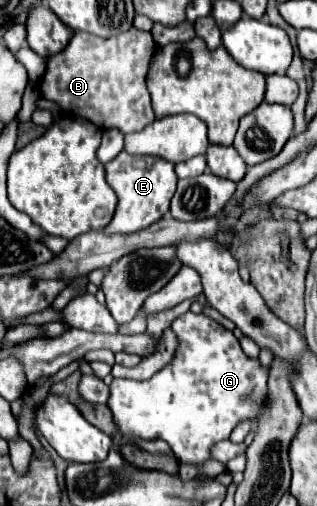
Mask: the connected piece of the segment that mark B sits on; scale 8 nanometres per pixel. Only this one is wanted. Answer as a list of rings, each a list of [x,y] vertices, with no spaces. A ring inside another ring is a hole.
[[[136,27],[128,29],[126,33],[120,33],[116,37],[96,37],[90,33],[76,31],[70,39],[70,43],[60,51],[58,55],[50,55],[46,59],[46,73],[38,83],[38,91],[42,99],[54,101],[60,109],[70,111],[76,117],[88,119],[100,129],[118,129],[120,133],[128,135],[134,131],[142,131],[148,123],[152,123],[154,111],[150,105],[150,95],[146,89],[146,71],[148,63],[156,51],[156,43],[148,31],[140,31]]]

